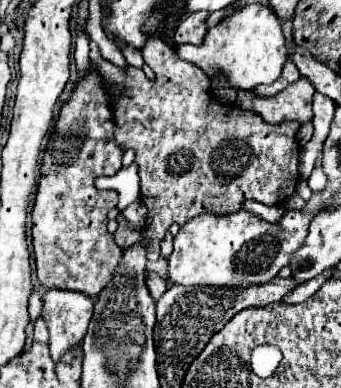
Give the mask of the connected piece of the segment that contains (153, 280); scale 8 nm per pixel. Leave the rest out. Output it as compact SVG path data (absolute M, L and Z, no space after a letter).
M149 272L149 276L147 276L147 286L149 286L151 296L157 300L157 298L169 288L169 282L167 282L165 278L161 278L159 274L155 274L155 272Z

